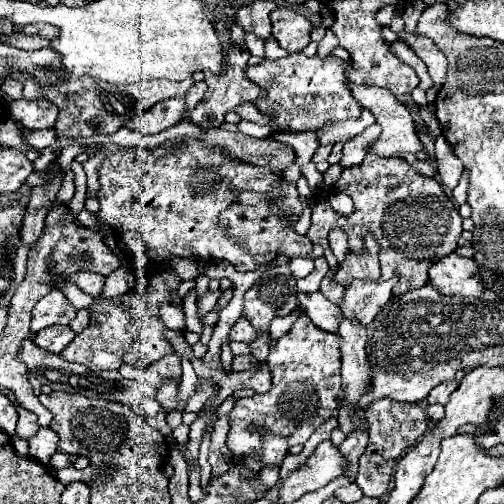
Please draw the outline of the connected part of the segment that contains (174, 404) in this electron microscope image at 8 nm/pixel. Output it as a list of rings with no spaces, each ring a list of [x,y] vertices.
[[[162,380],[162,384],[156,390],[156,400],[164,406],[166,412],[172,412],[178,408],[178,382],[176,380]]]

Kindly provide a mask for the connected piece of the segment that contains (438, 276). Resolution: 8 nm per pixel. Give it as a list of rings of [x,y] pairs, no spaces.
[[[456,252],[444,256],[428,270],[430,282],[444,294],[458,296],[482,296],[484,280],[478,276],[478,268],[472,258],[464,258]]]

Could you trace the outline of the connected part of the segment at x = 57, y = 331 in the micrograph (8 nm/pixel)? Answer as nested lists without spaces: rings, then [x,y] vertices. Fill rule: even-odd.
[[[48,326],[40,332],[34,334],[34,344],[38,344],[38,348],[48,350],[52,354],[60,354],[68,342],[72,342],[72,338],[76,336],[76,332],[72,332],[70,326]]]

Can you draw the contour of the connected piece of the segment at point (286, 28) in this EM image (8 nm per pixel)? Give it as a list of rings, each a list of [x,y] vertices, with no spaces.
[[[278,6],[272,16],[272,36],[288,52],[300,52],[310,42],[312,24],[290,6]]]

